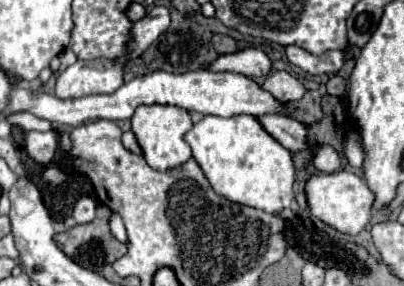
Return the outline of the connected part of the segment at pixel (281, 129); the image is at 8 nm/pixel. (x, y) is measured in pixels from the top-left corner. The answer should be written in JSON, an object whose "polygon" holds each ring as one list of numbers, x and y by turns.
{"polygon":[[263,114,257,120,287,150,299,152,301,148,305,148,305,136,307,136,305,124,301,124,293,118,281,116,281,114]]}

